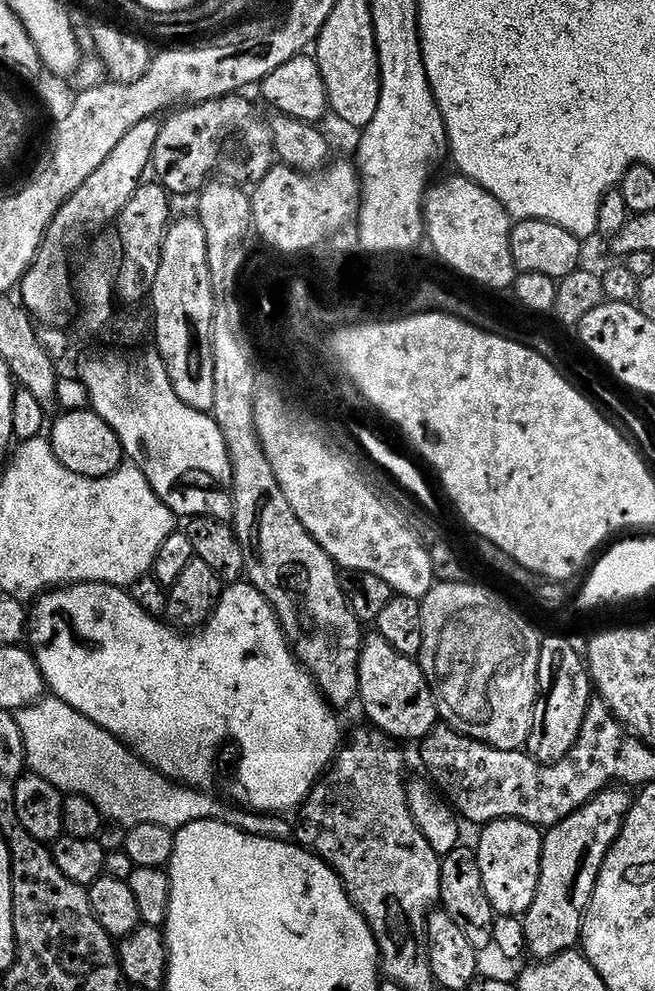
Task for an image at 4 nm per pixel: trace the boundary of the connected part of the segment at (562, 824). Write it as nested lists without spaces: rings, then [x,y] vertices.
[[[585,806],[575,810],[567,818],[560,820],[557,825],[551,827],[544,838],[542,856],[542,876],[539,879],[539,886],[534,894],[532,906],[524,913],[520,920],[520,931],[525,936],[527,953],[537,961],[547,960],[557,956],[560,952],[573,949],[581,939],[583,911],[574,904],[572,900],[572,888],[574,880],[580,872],[580,864],[584,860],[586,849],[593,842],[594,832],[600,820],[599,814],[592,809],[592,806]]]

